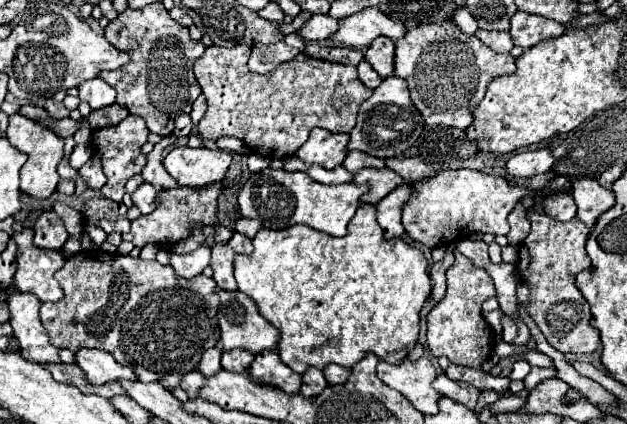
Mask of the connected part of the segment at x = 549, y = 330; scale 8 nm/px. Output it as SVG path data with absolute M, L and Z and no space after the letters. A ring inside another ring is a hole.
M528 210L528 220L532 230L528 238L518 246L518 274L530 288L530 316L542 330L544 338L558 352L590 354L600 346L600 332L590 324L588 302L576 288L576 274L590 268L590 258L586 254L586 240L590 228L582 226L578 218L570 222L554 222L546 214Z

